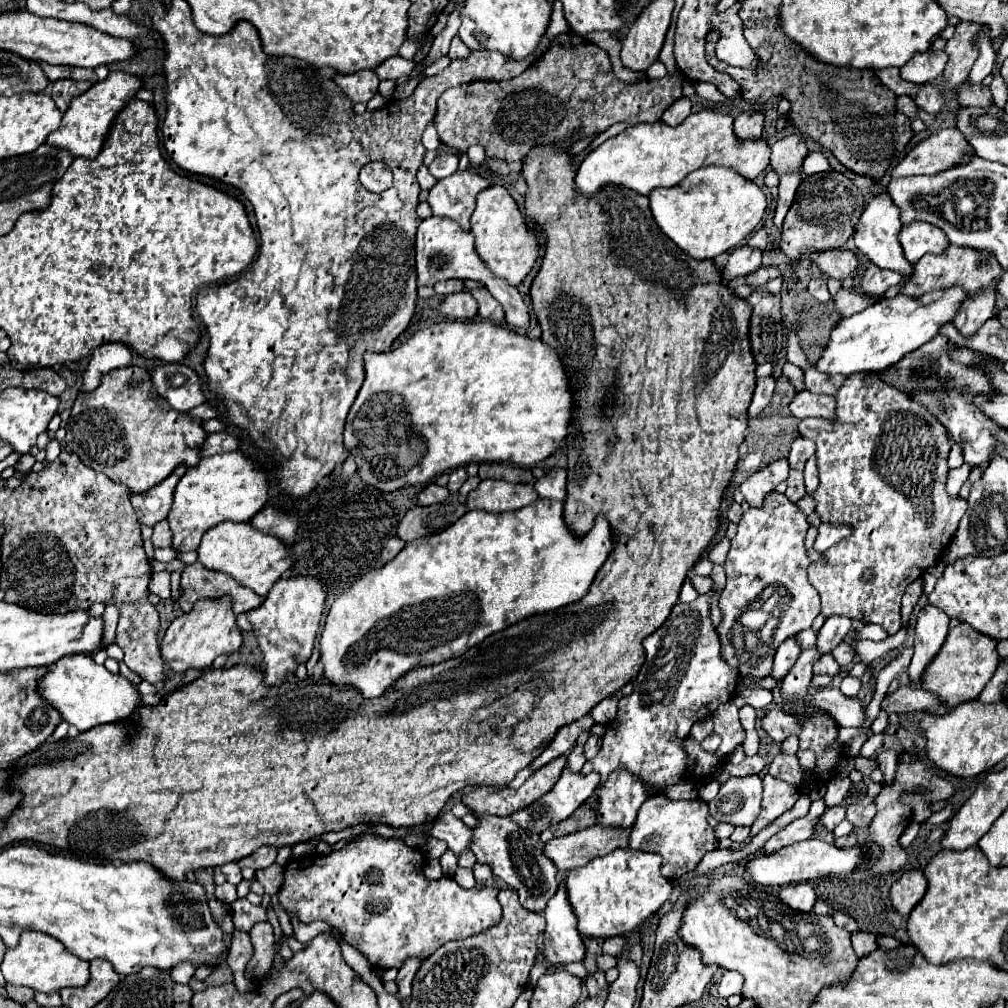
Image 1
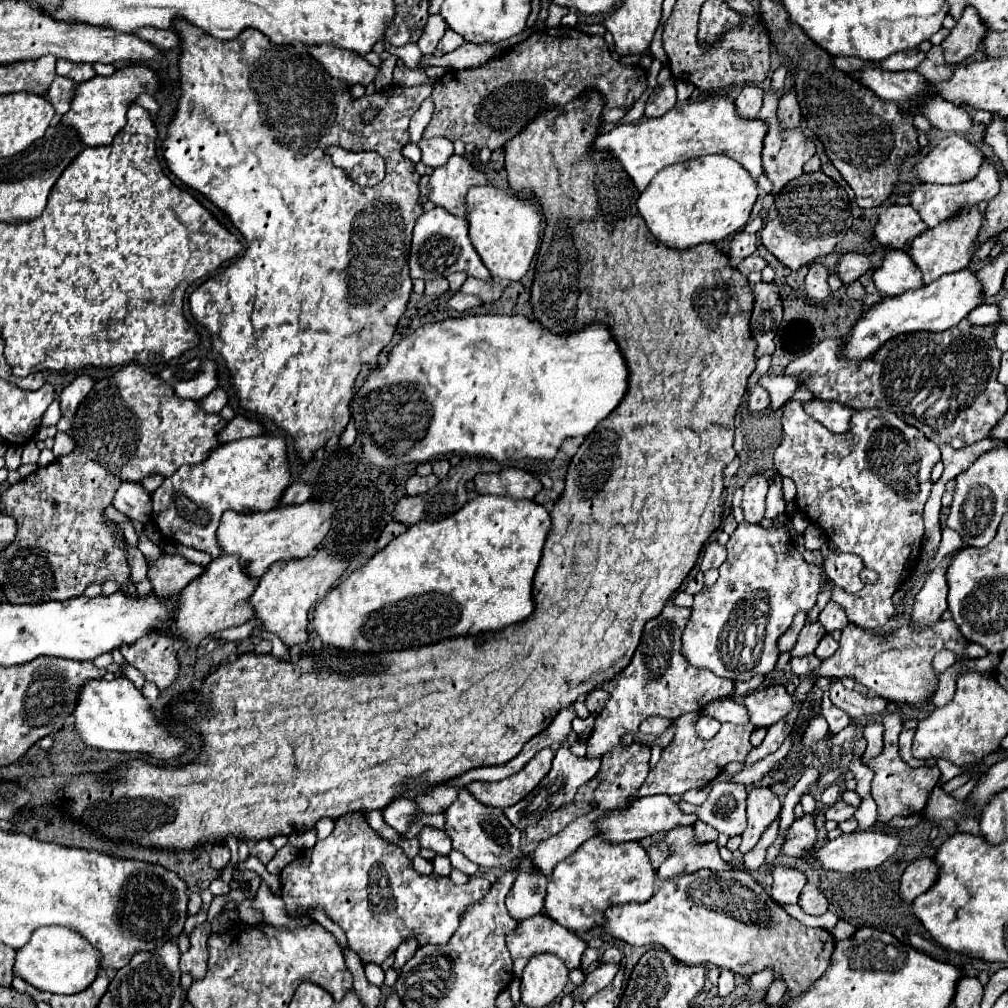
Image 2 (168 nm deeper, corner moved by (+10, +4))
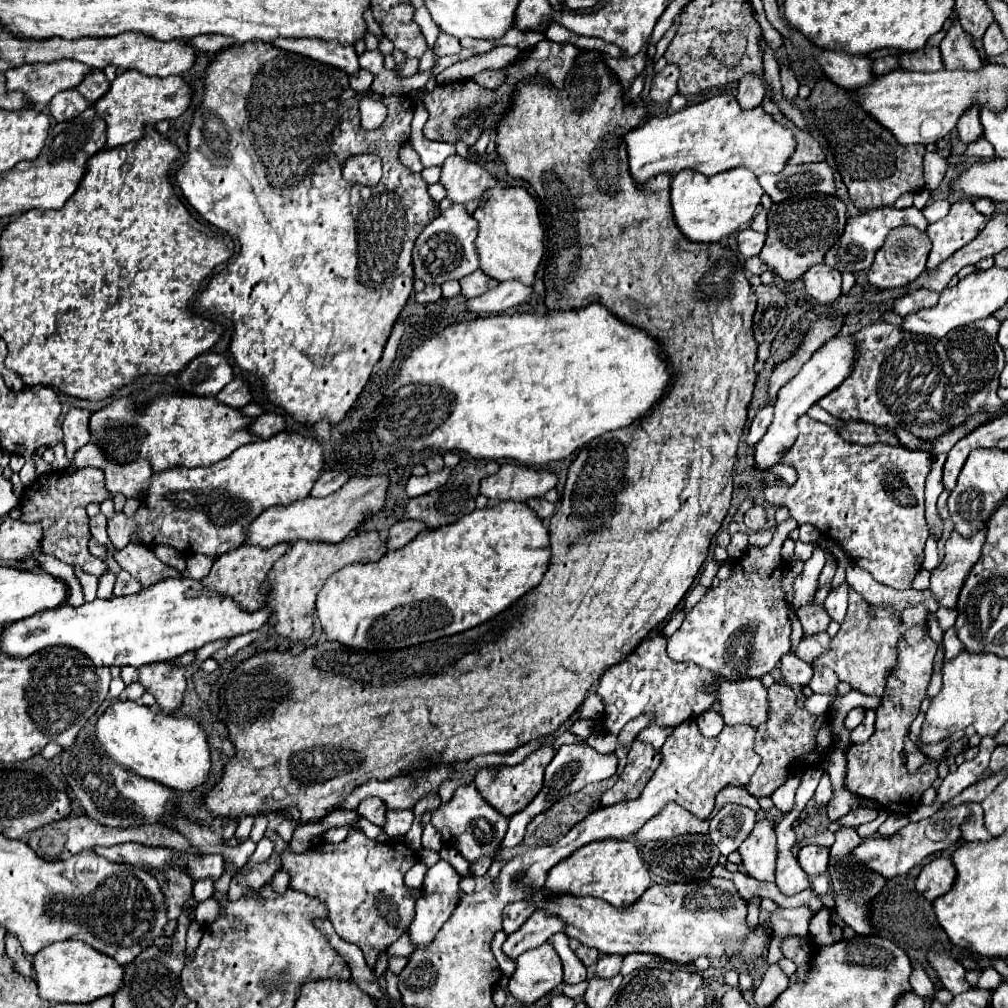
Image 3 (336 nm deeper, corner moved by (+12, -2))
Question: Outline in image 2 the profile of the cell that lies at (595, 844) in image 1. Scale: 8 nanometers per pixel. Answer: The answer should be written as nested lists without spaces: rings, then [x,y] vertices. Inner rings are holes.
[[[651,795],[633,801],[627,809],[613,811],[611,815],[597,821],[597,825],[603,829],[603,839],[611,843],[625,843],[625,841],[639,841],[643,837],[649,837],[653,833],[665,833],[679,825],[693,825],[697,821],[695,813],[683,813],[679,803],[669,795]]]

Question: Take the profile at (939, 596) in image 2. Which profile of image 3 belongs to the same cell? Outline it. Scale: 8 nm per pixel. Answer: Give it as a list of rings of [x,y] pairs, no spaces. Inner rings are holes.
[[[985,529],[983,533],[975,533],[975,537],[959,537],[959,533],[951,533],[951,537],[945,543],[945,557],[939,563],[939,567],[931,573],[931,587],[935,601],[939,607],[955,609],[955,601],[959,595],[959,589],[963,585],[963,577],[971,571],[971,565],[981,557],[981,547],[985,541]]]

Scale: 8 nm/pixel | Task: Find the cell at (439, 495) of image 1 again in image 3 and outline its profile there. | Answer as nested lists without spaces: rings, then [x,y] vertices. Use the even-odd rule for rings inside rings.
[[[445,467],[443,471],[437,471],[437,473],[427,473],[427,475],[423,475],[423,477],[411,477],[411,479],[407,481],[407,487],[405,487],[407,495],[409,495],[409,497],[421,497],[421,495],[425,495],[425,493],[429,493],[429,491],[433,491],[433,489],[439,489],[441,485],[447,483],[449,471],[451,471],[451,469]]]

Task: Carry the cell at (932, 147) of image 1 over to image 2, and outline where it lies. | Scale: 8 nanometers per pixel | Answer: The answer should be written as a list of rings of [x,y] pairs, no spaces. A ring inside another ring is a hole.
[[[949,135],[935,145],[917,165],[919,177],[927,183],[965,183],[977,177],[985,153],[965,137]]]

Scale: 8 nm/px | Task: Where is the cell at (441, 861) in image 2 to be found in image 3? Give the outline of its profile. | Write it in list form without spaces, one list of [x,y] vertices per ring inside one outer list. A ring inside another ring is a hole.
[[[437,861],[433,867],[429,867],[427,875],[425,875],[425,881],[423,881],[423,899],[417,903],[417,915],[415,915],[415,921],[411,923],[409,927],[409,937],[411,937],[411,943],[415,945],[415,949],[423,949],[427,947],[437,931],[443,927],[443,923],[451,917],[457,901],[455,897],[459,897],[459,881],[461,881],[461,875],[455,873],[455,869],[451,869],[451,865],[447,861]]]

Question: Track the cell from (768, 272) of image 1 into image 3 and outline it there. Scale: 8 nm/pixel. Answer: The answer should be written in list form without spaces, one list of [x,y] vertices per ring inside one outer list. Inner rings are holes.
[[[751,257],[751,259],[747,259],[745,261],[745,271],[747,273],[753,273],[753,275],[761,275],[761,273],[765,273],[769,267],[759,259],[759,257]]]

